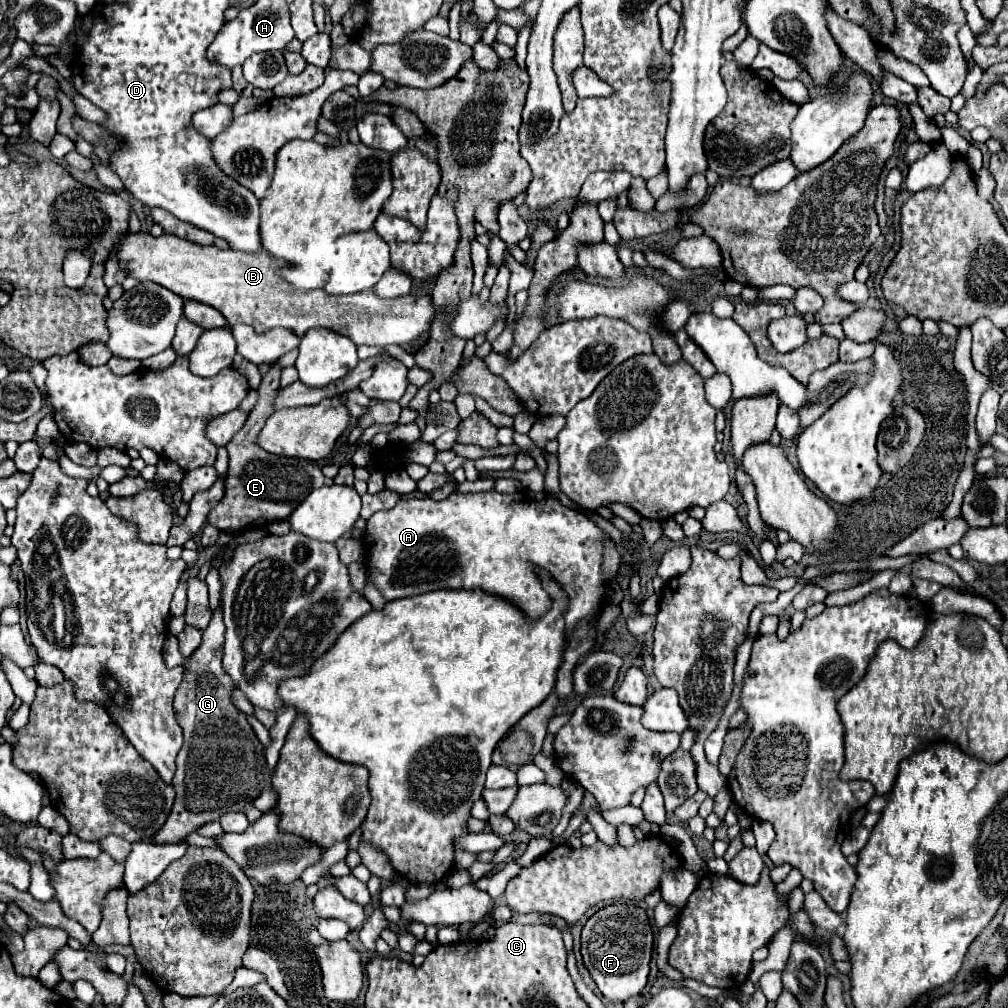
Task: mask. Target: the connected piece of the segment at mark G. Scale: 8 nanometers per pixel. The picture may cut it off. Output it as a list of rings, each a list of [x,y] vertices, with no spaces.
[[[214,613],[210,625],[202,633],[200,647],[184,663],[186,677],[174,697],[174,713],[184,729],[184,745],[178,753],[176,775],[172,781],[176,791],[174,807],[164,827],[154,837],[154,843],[158,845],[180,843],[200,825],[218,821],[230,811],[242,811],[266,787],[270,787],[270,769],[266,767],[264,745],[246,723],[246,715],[240,713],[230,699],[234,683],[222,669],[222,649],[222,615]]]

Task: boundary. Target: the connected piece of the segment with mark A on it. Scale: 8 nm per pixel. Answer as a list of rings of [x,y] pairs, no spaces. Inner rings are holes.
[[[522,489],[514,495],[482,491],[482,493],[452,493],[444,501],[422,497],[400,499],[394,509],[378,511],[366,525],[368,545],[368,579],[384,593],[388,601],[400,597],[422,595],[438,589],[482,589],[490,595],[502,597],[522,609],[528,621],[536,621],[552,607],[552,597],[542,589],[538,569],[552,575],[568,595],[566,609],[566,639],[572,637],[574,627],[602,609],[608,601],[608,583],[602,581],[604,531],[582,511],[562,505],[548,493],[532,493]]]

